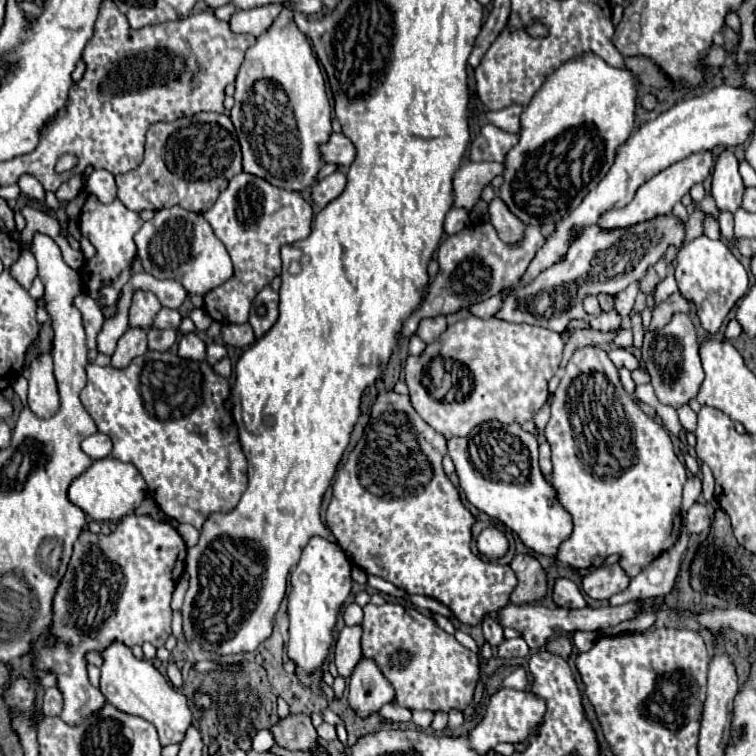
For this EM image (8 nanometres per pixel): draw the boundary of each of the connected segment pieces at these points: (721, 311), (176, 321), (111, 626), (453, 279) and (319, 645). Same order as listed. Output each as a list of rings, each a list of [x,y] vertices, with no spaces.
[[[698,237],[688,243],[682,251],[678,251],[678,267],[676,267],[676,283],[684,299],[696,305],[696,313],[700,325],[710,333],[716,335],[740,297],[748,293],[748,273],[736,255],[730,251],[726,241],[712,241],[708,237]]]
[[[162,307],[156,317],[154,317],[154,323],[152,327],[154,329],[178,329],[180,327],[180,313],[176,309],[168,309],[168,307]]]
[[[126,515],[114,533],[110,535],[94,535],[88,529],[84,529],[74,543],[74,553],[68,563],[68,571],[62,577],[54,601],[52,601],[52,625],[48,627],[50,635],[56,639],[56,643],[48,643],[40,647],[34,653],[32,667],[40,669],[44,673],[56,675],[56,687],[62,693],[64,711],[62,719],[70,725],[78,725],[80,717],[86,717],[88,713],[94,713],[100,709],[100,705],[106,703],[100,689],[92,687],[88,681],[86,671],[86,653],[102,653],[106,647],[110,647],[114,641],[120,641],[128,647],[142,645],[150,641],[154,647],[162,647],[166,639],[170,637],[172,629],[172,609],[170,599],[174,593],[174,587],[184,573],[184,559],[186,559],[186,545],[184,539],[178,535],[176,529],[172,529],[168,523],[154,521],[148,515],[134,517]]]
[[[480,223],[480,235],[474,227],[466,227],[460,233],[446,235],[438,247],[438,263],[440,271],[434,277],[434,281],[428,285],[428,293],[420,307],[404,321],[402,331],[398,335],[398,345],[402,339],[416,333],[418,325],[426,317],[438,317],[438,315],[452,315],[458,311],[464,311],[480,301],[486,301],[494,295],[498,295],[504,289],[514,287],[520,277],[526,273],[530,261],[534,259],[536,251],[546,243],[546,235],[542,233],[540,225],[526,225],[524,235],[520,243],[506,243],[498,237],[498,231],[490,223]]]
[[[312,537],[302,551],[302,557],[294,571],[290,573],[290,595],[288,595],[288,613],[290,613],[290,641],[288,655],[298,665],[298,675],[318,673],[328,657],[328,647],[332,643],[332,629],[336,625],[338,611],[346,597],[350,595],[352,577],[350,563],[338,545]]]

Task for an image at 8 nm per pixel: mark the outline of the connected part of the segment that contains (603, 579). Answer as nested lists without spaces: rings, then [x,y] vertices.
[[[616,563],[616,565],[606,565],[602,569],[590,571],[584,581],[582,587],[586,591],[586,595],[590,595],[592,599],[598,601],[606,601],[610,599],[614,593],[620,593],[628,587],[630,577],[626,575],[626,571]]]

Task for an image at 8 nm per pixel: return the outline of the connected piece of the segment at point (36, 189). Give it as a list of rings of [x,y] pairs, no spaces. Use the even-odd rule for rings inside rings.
[[[22,175],[18,179],[18,187],[24,195],[34,197],[34,199],[44,199],[44,187],[40,185],[40,181],[34,175]]]

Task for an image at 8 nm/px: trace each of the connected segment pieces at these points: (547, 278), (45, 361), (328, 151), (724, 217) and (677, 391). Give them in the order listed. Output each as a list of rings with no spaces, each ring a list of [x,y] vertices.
[[[674,215],[656,217],[656,221],[644,221],[644,225],[618,229],[616,233],[604,233],[604,229],[600,229],[598,225],[584,227],[574,233],[566,253],[566,261],[544,269],[528,285],[512,289],[504,297],[494,317],[512,323],[538,325],[562,333],[572,319],[582,319],[586,315],[582,311],[584,295],[616,295],[630,283],[640,281],[646,275],[646,269],[652,267],[666,253],[668,245],[680,247],[684,231],[686,227],[680,225]]]
[[[38,355],[30,363],[28,379],[28,405],[38,417],[52,417],[60,407],[56,379],[52,373],[52,355]]]
[[[332,133],[330,139],[320,145],[320,157],[324,163],[348,167],[354,161],[354,155],[356,149],[352,149],[352,143],[342,133]]]
[[[720,211],[720,215],[718,215],[718,221],[720,221],[722,237],[724,237],[724,239],[728,239],[728,241],[732,241],[732,239],[734,239],[734,233],[732,233],[734,217],[732,217],[732,213],[728,213],[728,211]]]
[[[676,313],[668,325],[664,325],[658,331],[646,331],[644,335],[644,345],[642,345],[642,365],[652,377],[652,387],[656,391],[656,397],[664,405],[680,407],[688,403],[692,397],[696,397],[702,381],[704,381],[704,371],[700,365],[700,355],[698,355],[700,343],[696,337],[696,327],[686,313]]]

